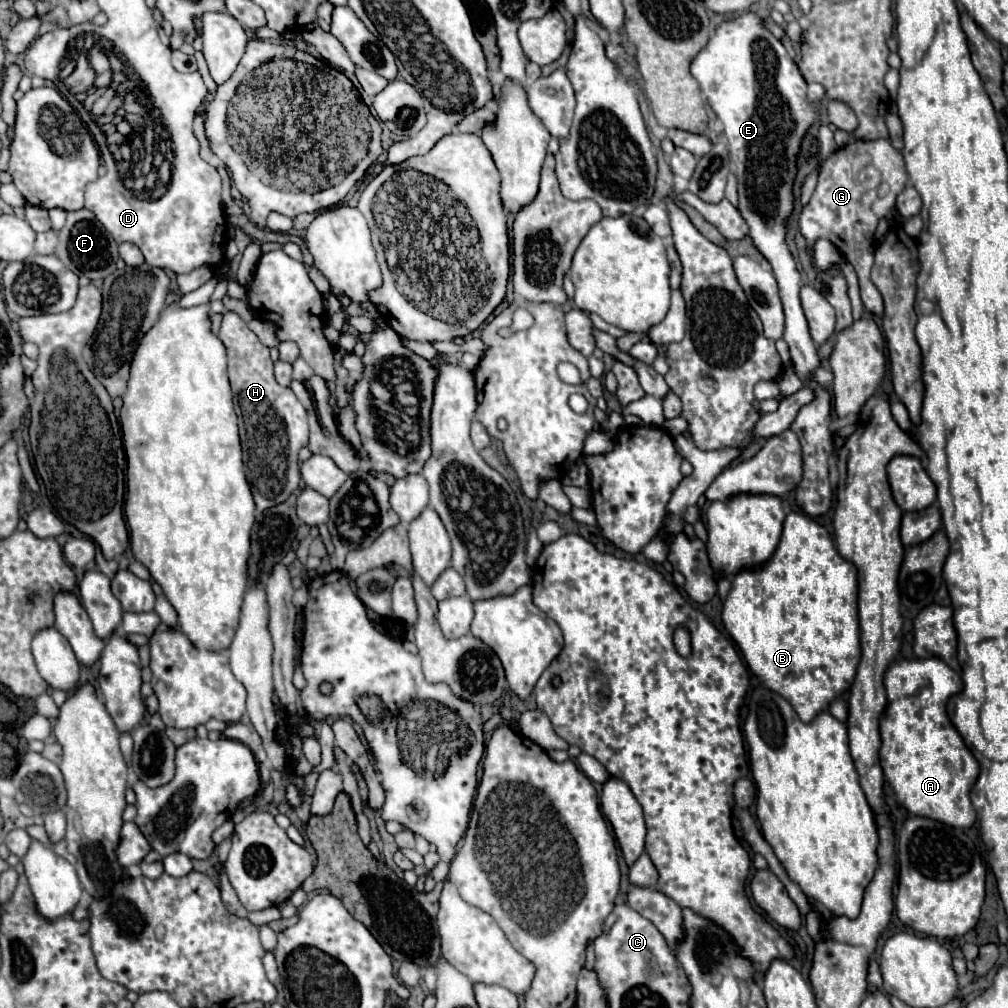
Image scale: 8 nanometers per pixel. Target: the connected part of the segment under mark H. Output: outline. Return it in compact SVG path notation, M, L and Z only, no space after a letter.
M224 314L218 336L228 350L228 376L238 414L240 440L244 450L244 472L252 488L256 510L262 512L288 500L288 496L300 484L298 452L300 448L308 446L306 410L290 388L284 388L276 382L270 350L258 340L258 336L238 314Z

